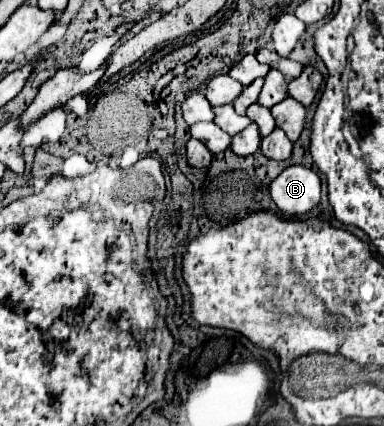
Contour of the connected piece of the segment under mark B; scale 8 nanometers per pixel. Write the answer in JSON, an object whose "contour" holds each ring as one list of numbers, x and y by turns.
{"contour":[[289,166,271,182,271,198,289,218,311,212,319,204,321,180,305,166]]}

